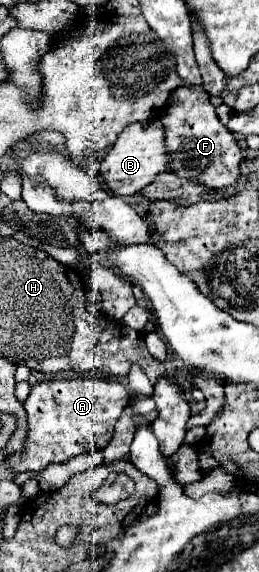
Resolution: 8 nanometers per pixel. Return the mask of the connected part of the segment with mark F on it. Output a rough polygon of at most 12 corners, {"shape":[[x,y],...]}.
{"shape":[[176,88],[164,148],[176,176],[238,180],[242,150],[208,92]]}

